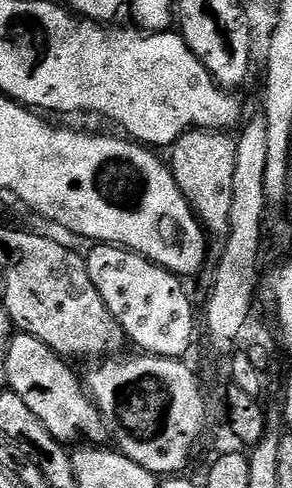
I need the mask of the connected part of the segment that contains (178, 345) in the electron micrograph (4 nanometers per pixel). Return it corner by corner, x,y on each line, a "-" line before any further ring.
98,243
90,246
90,251
87,251
87,258
85,264
87,265
87,273
91,273
91,282
95,284
95,289
99,289
99,297
103,297
103,301
107,305
107,309
111,309
111,313
115,317
115,321
119,321
119,325
125,331
126,340
130,344
133,343
137,346
138,352
146,355
158,355
159,357
167,357
168,359
184,360
185,354
193,347
193,330
198,330
199,319
193,316
193,303
189,300
189,291
184,287
182,280
178,276
174,275
172,271
169,271
165,267
161,267
158,263
152,263
147,257
143,257
139,253
129,251
125,247
119,247
111,243

